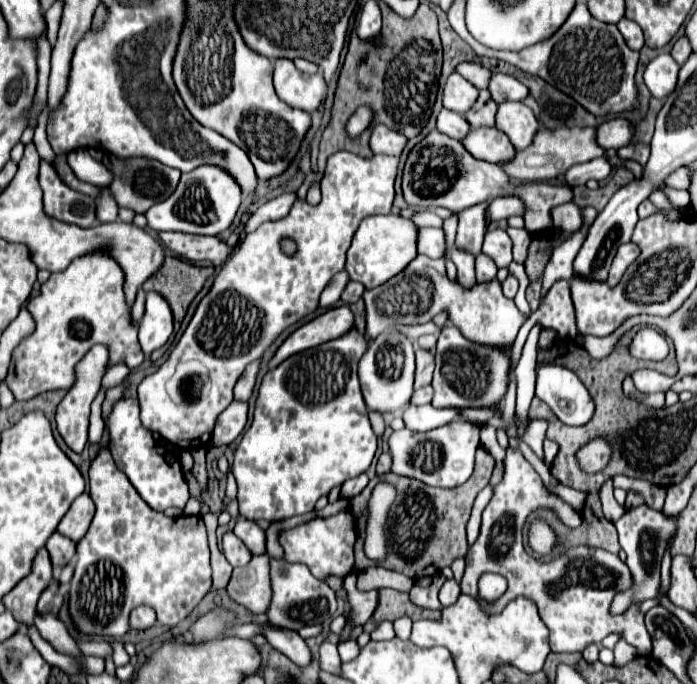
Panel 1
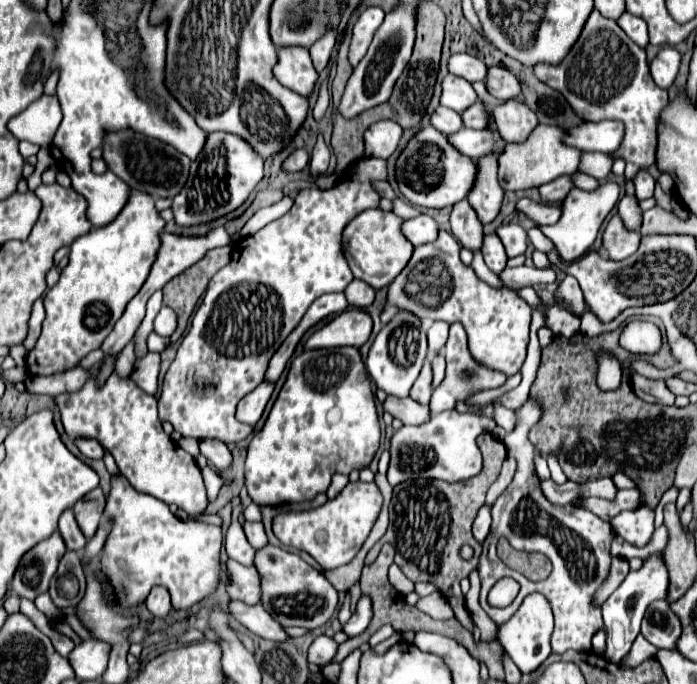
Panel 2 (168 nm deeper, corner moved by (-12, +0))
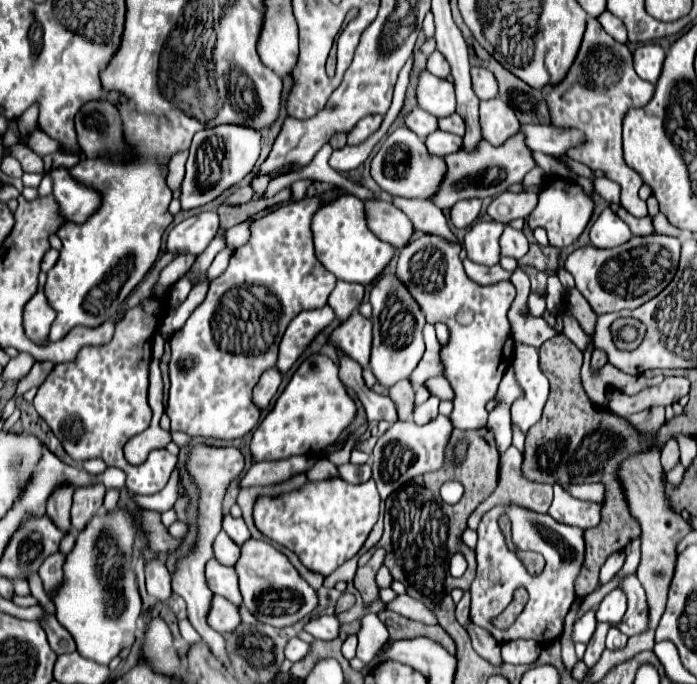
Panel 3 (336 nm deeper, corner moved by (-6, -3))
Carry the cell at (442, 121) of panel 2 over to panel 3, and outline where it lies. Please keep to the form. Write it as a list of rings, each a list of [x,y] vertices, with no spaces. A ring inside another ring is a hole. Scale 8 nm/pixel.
[[[416,108],[406,116],[406,126],[420,138],[426,138],[438,130],[438,118],[432,116],[430,112],[424,112],[422,108]]]

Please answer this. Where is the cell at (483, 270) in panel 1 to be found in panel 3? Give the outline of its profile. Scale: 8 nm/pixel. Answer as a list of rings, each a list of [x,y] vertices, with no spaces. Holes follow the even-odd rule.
[[[480,220],[472,228],[466,230],[464,242],[468,258],[482,266],[494,266],[500,260],[500,244],[498,238],[504,230],[504,224]]]

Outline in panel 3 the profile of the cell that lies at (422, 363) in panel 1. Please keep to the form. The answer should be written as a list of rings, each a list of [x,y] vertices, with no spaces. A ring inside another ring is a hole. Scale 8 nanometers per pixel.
[[[402,380],[390,388],[390,398],[398,406],[398,418],[400,420],[410,420],[414,412],[414,386],[410,380]]]

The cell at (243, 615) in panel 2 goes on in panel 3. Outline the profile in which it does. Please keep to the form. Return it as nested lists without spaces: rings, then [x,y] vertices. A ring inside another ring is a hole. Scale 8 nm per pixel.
[[[214,596],[214,604],[212,604],[212,610],[208,616],[208,624],[218,632],[232,632],[234,628],[238,628],[242,624],[240,608],[230,604],[222,596]]]

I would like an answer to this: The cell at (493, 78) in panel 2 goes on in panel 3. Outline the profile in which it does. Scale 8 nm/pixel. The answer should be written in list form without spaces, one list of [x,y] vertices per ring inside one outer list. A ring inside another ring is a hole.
[[[472,68],[472,86],[480,100],[490,100],[498,96],[498,80],[486,68]]]

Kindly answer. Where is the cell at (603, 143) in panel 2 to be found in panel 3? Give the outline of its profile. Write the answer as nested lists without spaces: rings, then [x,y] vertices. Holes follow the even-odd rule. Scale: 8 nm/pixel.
[[[528,124],[528,126],[522,126],[520,130],[526,134],[526,144],[530,144],[532,150],[538,150],[556,158],[566,156],[570,148],[578,148],[586,144],[586,136],[574,128]]]

